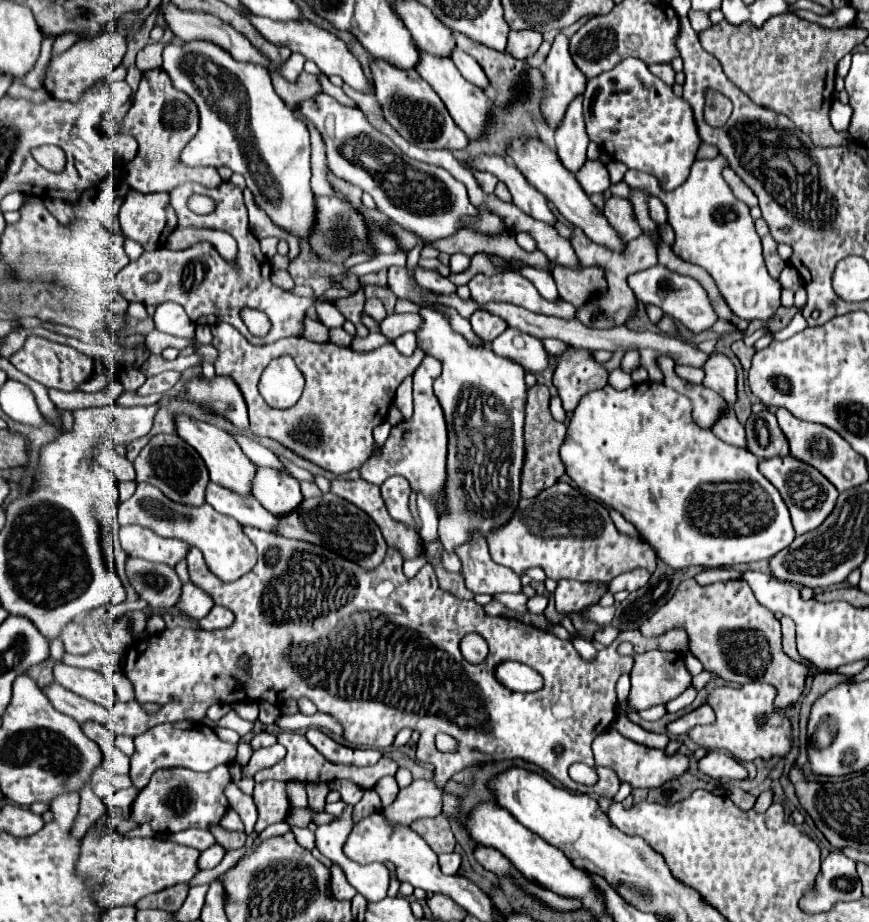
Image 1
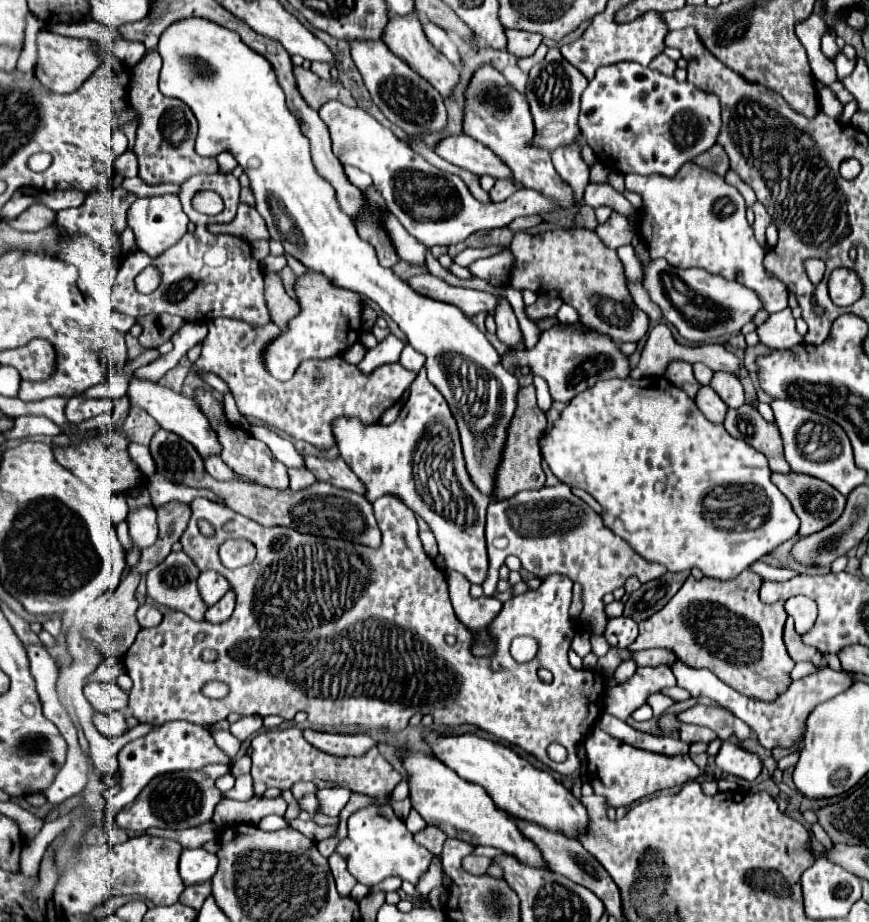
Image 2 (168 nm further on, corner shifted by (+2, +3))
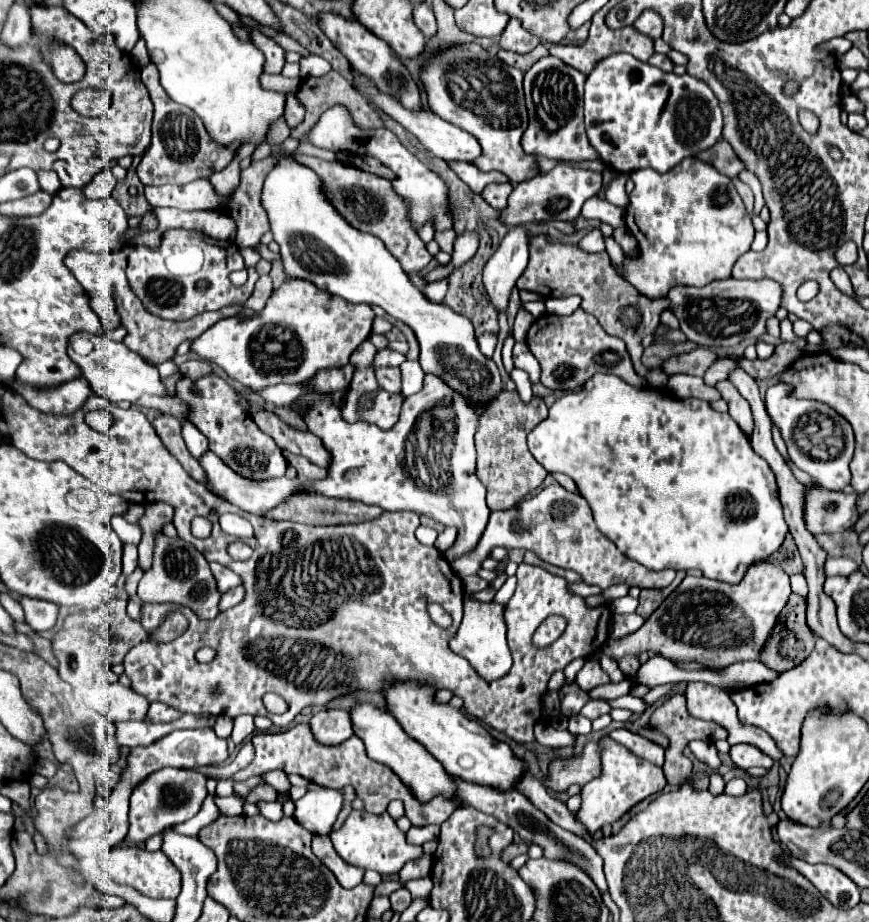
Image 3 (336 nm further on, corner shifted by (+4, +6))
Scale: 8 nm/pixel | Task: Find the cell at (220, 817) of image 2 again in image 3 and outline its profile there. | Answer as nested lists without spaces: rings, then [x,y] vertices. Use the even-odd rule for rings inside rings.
[[[258,784],[250,794],[248,794],[248,802],[258,802],[258,800],[266,800],[266,802],[274,802],[278,798],[278,792],[270,786],[270,784]]]

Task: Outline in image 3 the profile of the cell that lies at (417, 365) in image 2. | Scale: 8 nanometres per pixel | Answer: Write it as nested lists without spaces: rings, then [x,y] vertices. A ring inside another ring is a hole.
[[[406,360],[402,366],[402,394],[404,396],[412,396],[416,392],[422,390],[422,382],[424,382],[424,370],[418,362],[410,362]]]

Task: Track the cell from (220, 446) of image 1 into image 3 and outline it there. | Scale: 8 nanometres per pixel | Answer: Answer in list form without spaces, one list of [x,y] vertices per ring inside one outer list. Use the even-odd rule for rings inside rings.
[[[76,332],[68,338],[68,356],[80,368],[82,376],[88,380],[92,392],[108,398],[112,404],[126,400],[136,406],[156,408],[158,412],[174,414],[178,420],[186,418],[188,406],[176,396],[166,394],[164,384],[158,378],[156,366],[150,366],[148,362],[144,362],[136,352],[128,350],[122,342],[114,342],[108,336]]]

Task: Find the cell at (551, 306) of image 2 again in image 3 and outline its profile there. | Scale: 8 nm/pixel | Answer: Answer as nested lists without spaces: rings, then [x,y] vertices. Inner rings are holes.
[[[518,310],[518,316],[514,320],[514,328],[512,328],[512,334],[514,334],[514,340],[524,340],[526,338],[526,332],[530,328],[530,324],[534,322],[532,314],[526,312],[526,310]]]

